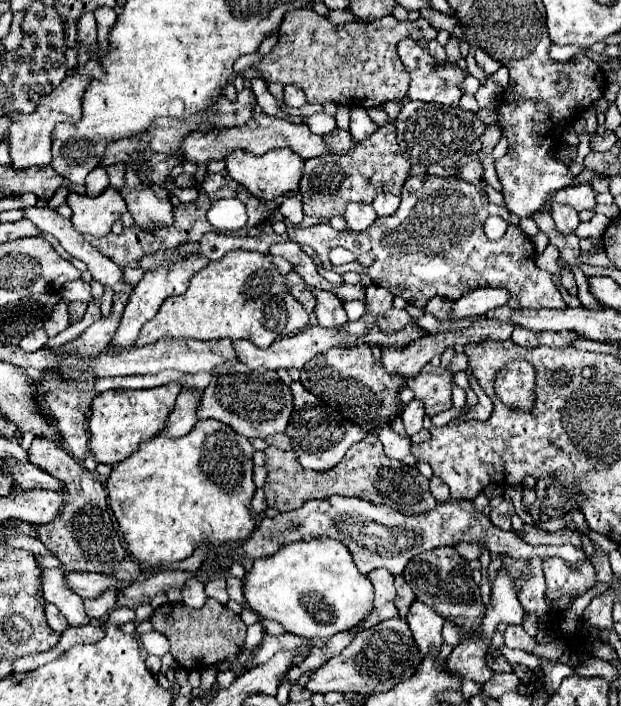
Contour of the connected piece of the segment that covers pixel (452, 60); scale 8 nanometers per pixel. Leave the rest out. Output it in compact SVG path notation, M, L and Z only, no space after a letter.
M450 38L450 40L448 40L448 44L446 44L444 48L446 48L446 54L448 54L448 58L446 58L446 62L448 62L448 64L456 64L456 62L462 58L460 48L458 48L458 42L456 42L454 38Z

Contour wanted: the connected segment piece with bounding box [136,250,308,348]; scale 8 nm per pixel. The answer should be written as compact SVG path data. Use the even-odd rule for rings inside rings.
M232 250L222 260L196 272L184 294L164 300L158 314L140 330L136 346L156 342L160 336L186 336L196 340L250 340L258 348L268 348L274 340L304 330L306 324L308 312L290 296L286 278L272 264L270 256Z

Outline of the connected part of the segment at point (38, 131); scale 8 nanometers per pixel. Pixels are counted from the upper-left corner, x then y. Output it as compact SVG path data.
M72 74L68 78L62 80L62 84L58 88L54 88L48 96L40 98L40 104L36 106L36 110L32 114L20 114L20 112L10 112L8 118L12 120L12 124L8 126L8 140L10 140L10 158L12 158L12 168L16 170L26 170L32 166L48 166L50 164L50 134L52 128L60 122L66 124L76 124L82 116L82 94L84 88L88 86L88 80L92 76L78 76Z

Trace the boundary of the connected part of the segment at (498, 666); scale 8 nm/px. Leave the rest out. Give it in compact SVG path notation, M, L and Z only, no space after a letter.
M492 648L492 652L486 652L486 664L492 672L510 672L508 660L500 652L494 652L494 648Z

